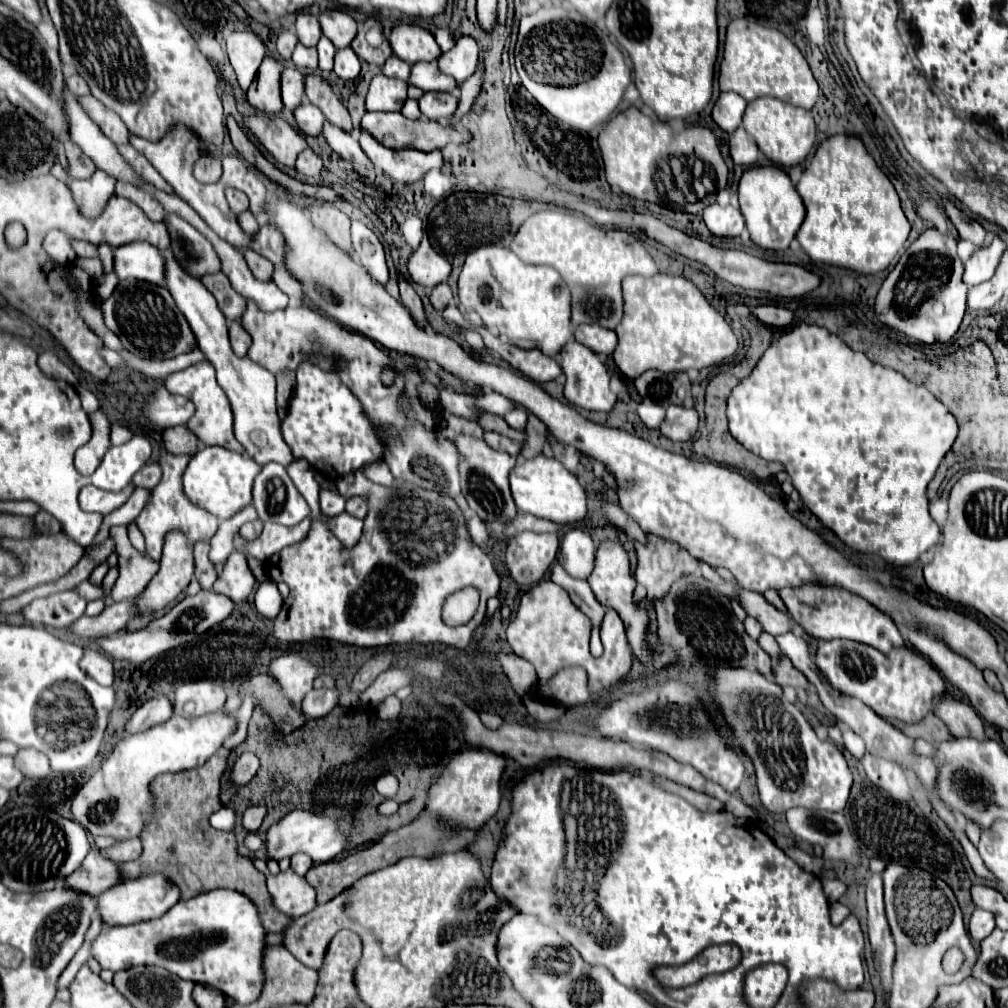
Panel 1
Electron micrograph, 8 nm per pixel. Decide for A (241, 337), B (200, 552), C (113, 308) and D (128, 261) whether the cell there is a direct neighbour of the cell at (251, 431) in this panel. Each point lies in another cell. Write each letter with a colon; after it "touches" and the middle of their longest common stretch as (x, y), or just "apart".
A: touches (230, 345)
B: apart
C: touches (182, 314)
D: touches (163, 267)

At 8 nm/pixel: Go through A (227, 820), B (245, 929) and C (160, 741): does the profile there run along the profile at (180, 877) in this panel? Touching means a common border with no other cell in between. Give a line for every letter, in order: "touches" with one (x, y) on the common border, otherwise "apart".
A: touches (214, 827)
B: touches (237, 891)
C: touches (166, 773)

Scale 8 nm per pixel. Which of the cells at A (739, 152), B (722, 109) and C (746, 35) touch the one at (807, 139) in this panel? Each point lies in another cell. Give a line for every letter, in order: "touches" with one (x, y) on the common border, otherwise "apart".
A: touches (752, 138)
B: touches (743, 114)
C: touches (781, 101)

